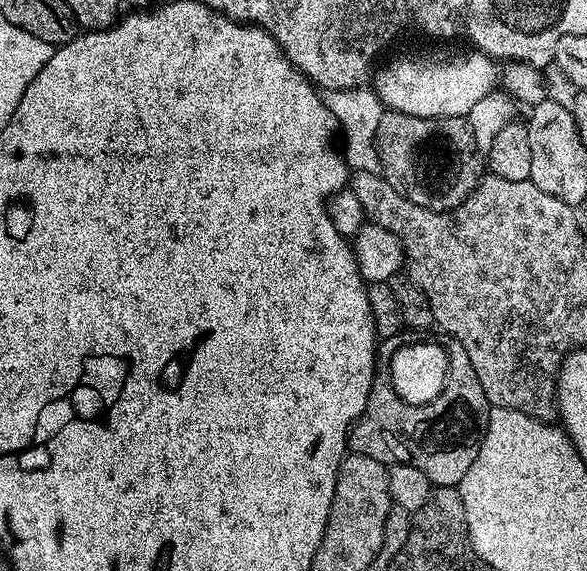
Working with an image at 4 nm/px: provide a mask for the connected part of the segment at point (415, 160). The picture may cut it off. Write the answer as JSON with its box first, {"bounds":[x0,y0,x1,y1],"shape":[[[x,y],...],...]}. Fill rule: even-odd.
{"bounds":[376,109,486,213],"shape":[[[388,109],[378,122],[376,146],[384,180],[391,183],[403,197],[410,199],[410,203],[435,213],[446,213],[458,208],[476,190],[486,173],[482,150],[474,143],[474,135],[463,117],[415,117]]]}

